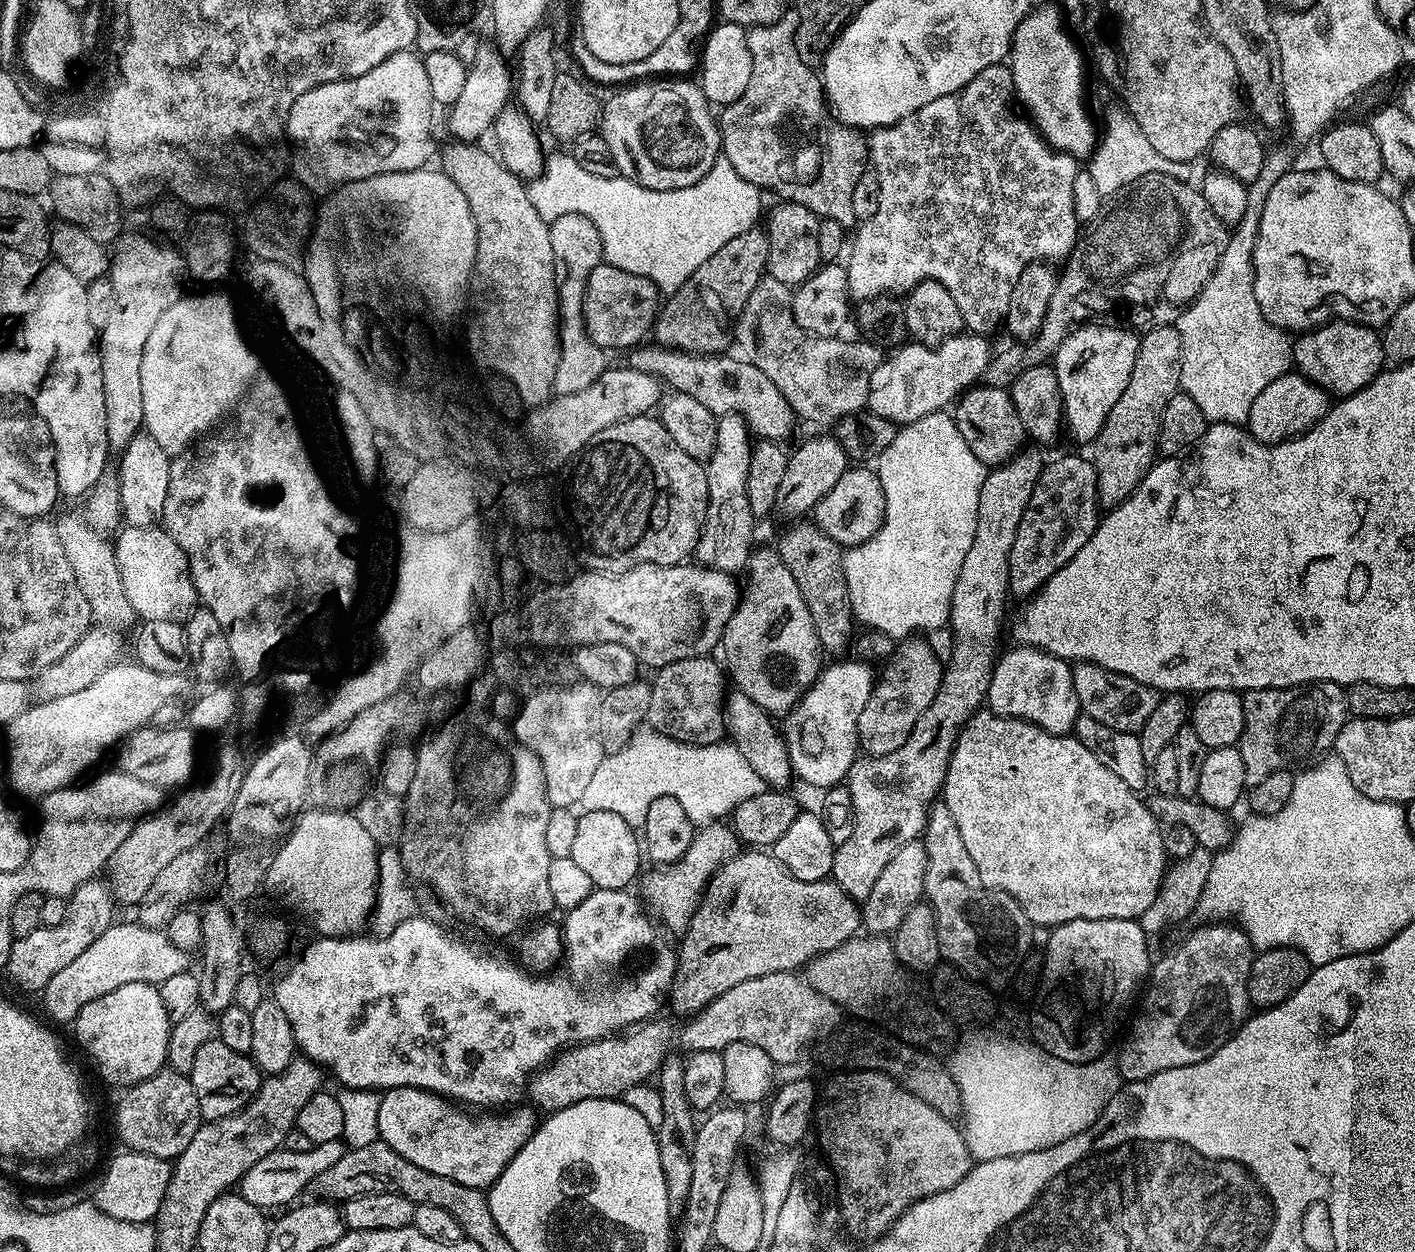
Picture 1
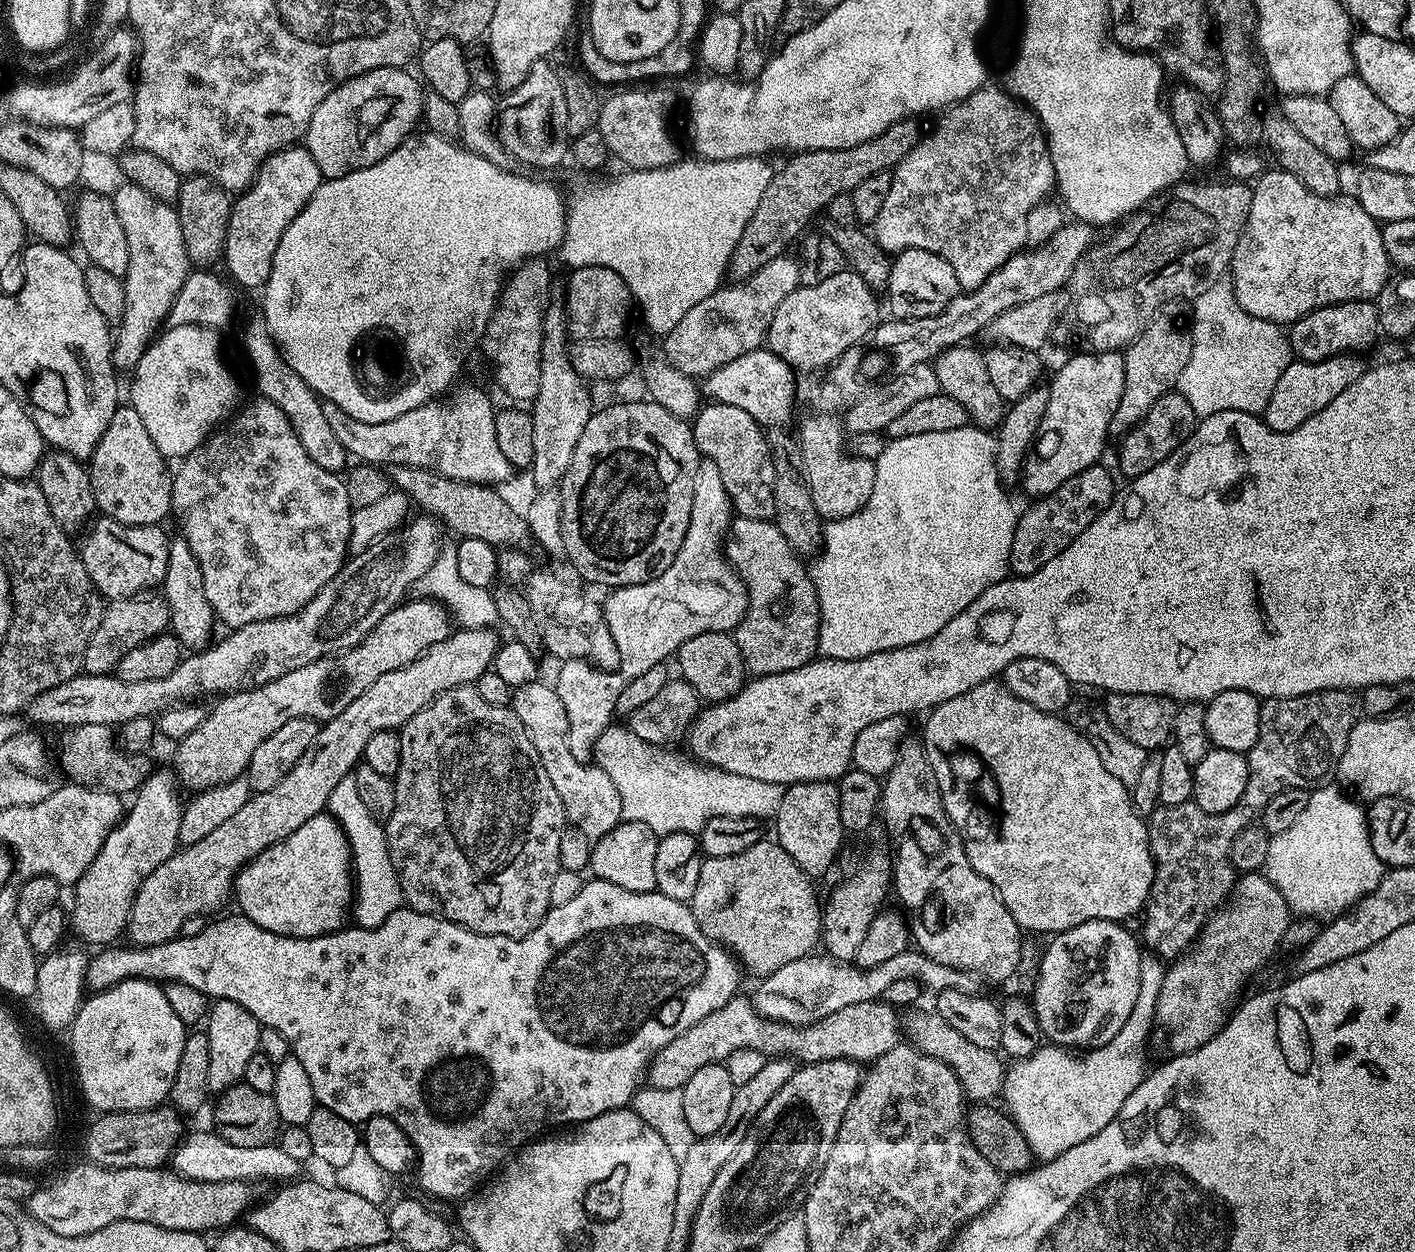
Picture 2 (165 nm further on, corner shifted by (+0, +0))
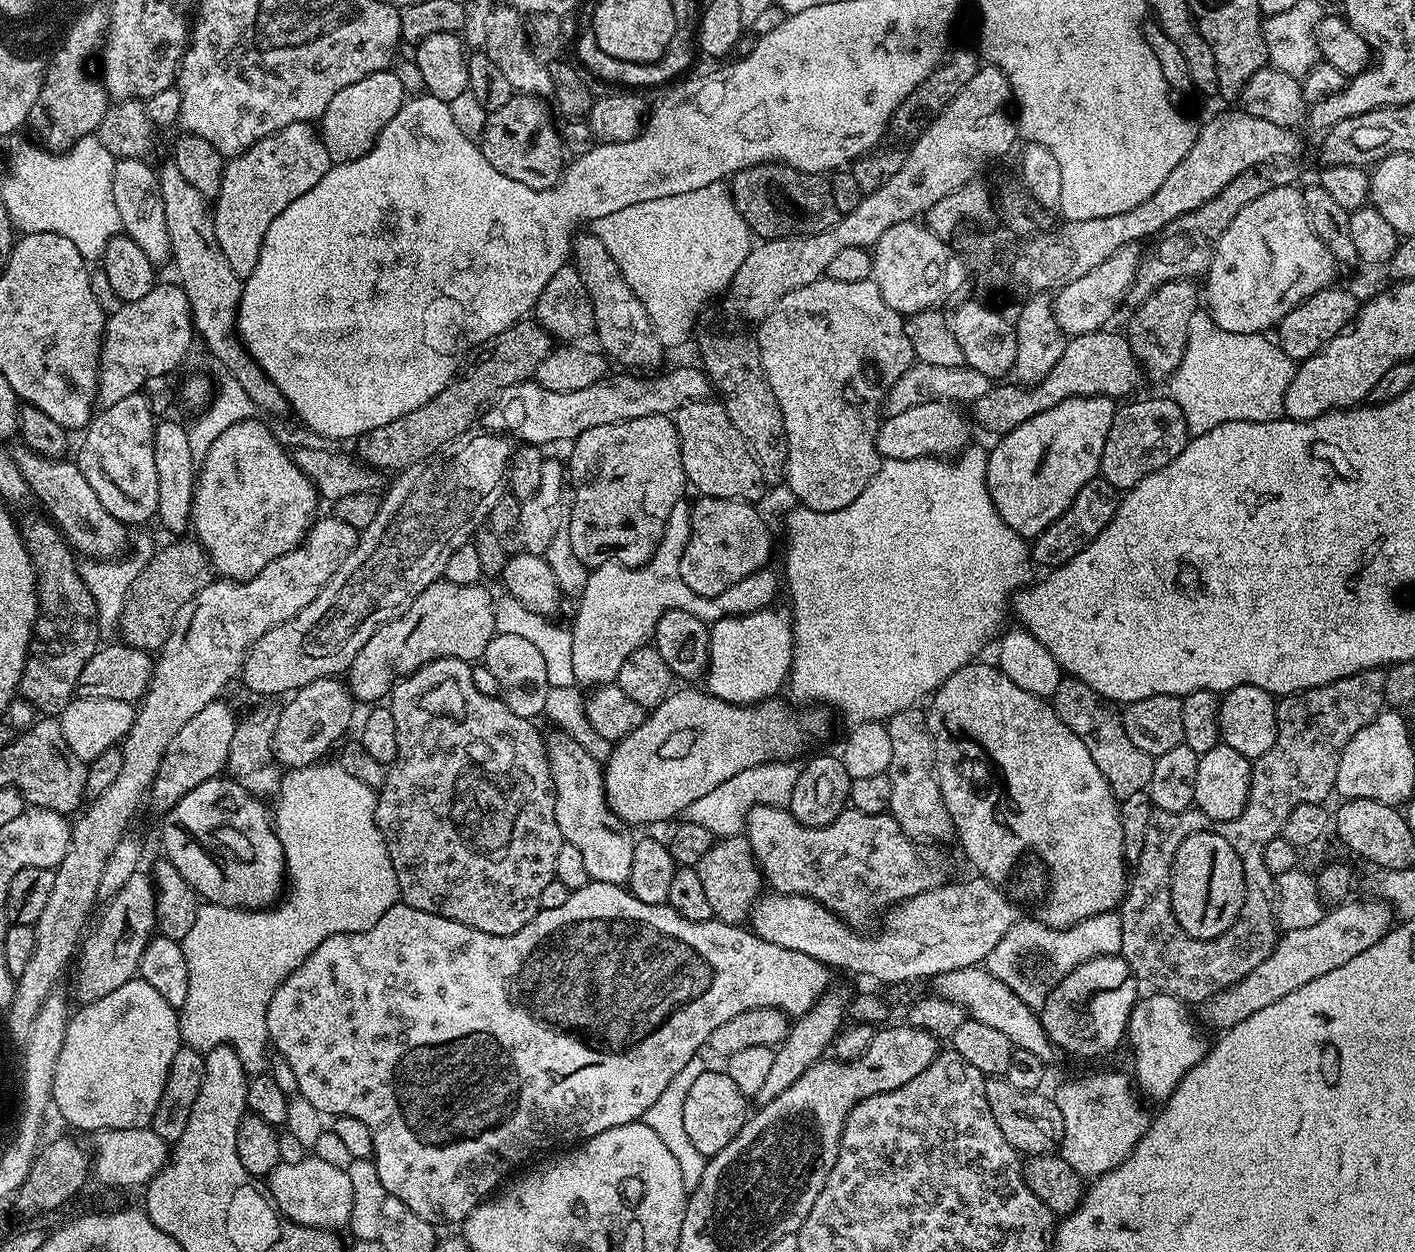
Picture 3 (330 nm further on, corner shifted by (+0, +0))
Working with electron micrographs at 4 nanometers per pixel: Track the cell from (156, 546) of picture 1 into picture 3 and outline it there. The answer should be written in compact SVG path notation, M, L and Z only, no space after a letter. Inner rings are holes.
M23 446L13 447L11 453L22 470L22 478L26 478L29 493L40 499L45 508L41 509L81 557L111 560L123 553L120 551L128 540L129 529L121 520L111 516L102 502L98 502L98 494L94 494L90 482L86 482L79 464L68 458L51 460Z

